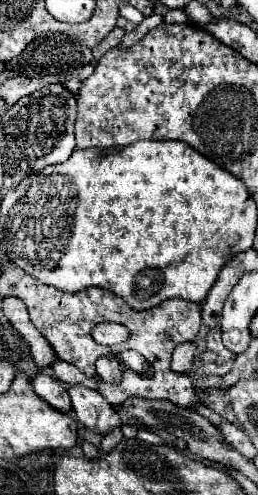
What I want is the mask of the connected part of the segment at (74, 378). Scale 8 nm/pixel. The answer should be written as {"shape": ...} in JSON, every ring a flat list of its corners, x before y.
{"shape":[[54,358,54,362,50,364,50,372,56,378,60,378,62,382,68,382,68,384,84,384,84,386,96,390,96,384,90,378,86,378,76,366,70,366,68,362,62,362,60,358]]}

